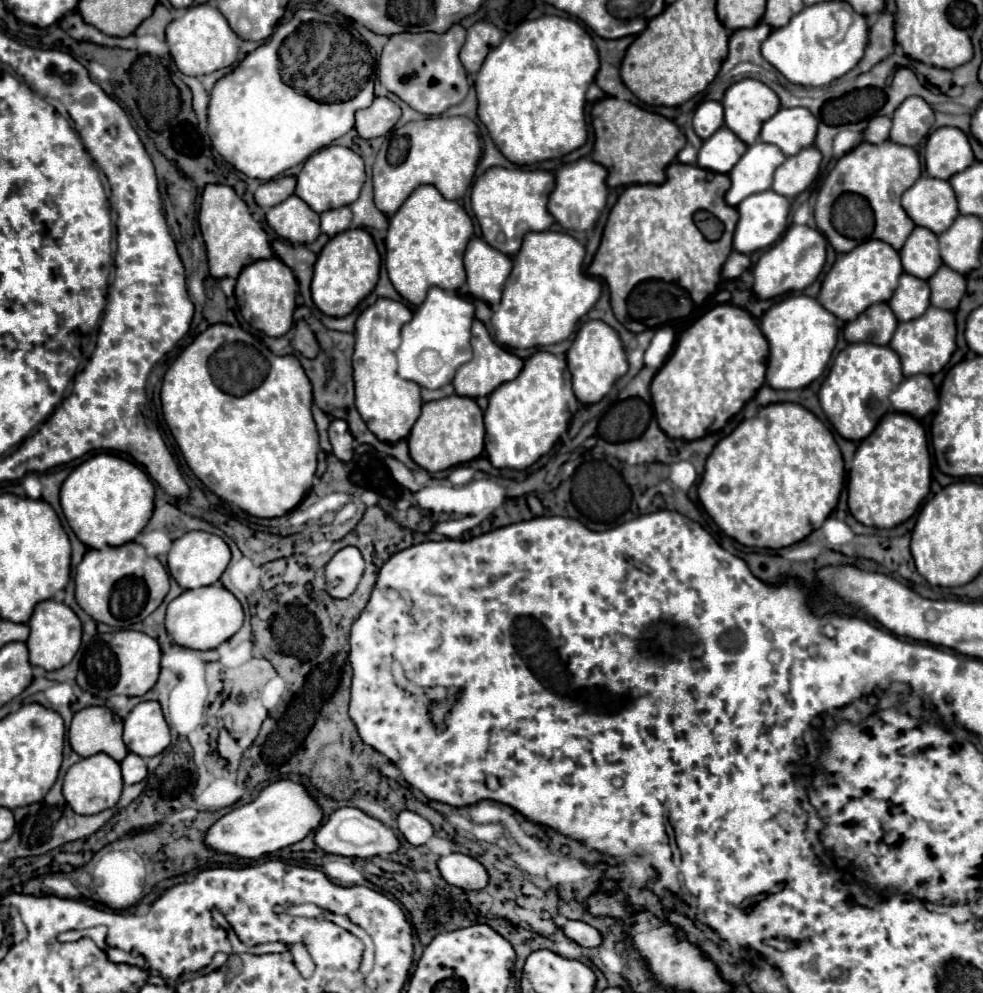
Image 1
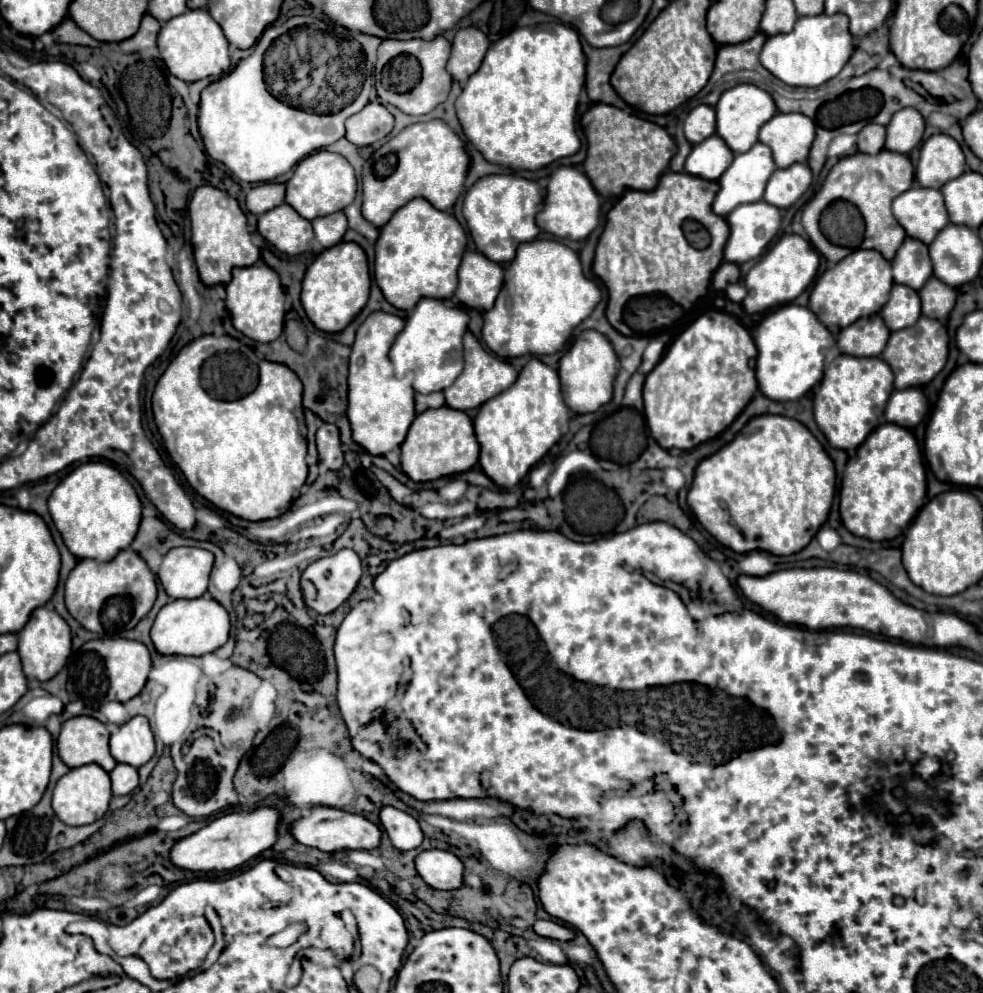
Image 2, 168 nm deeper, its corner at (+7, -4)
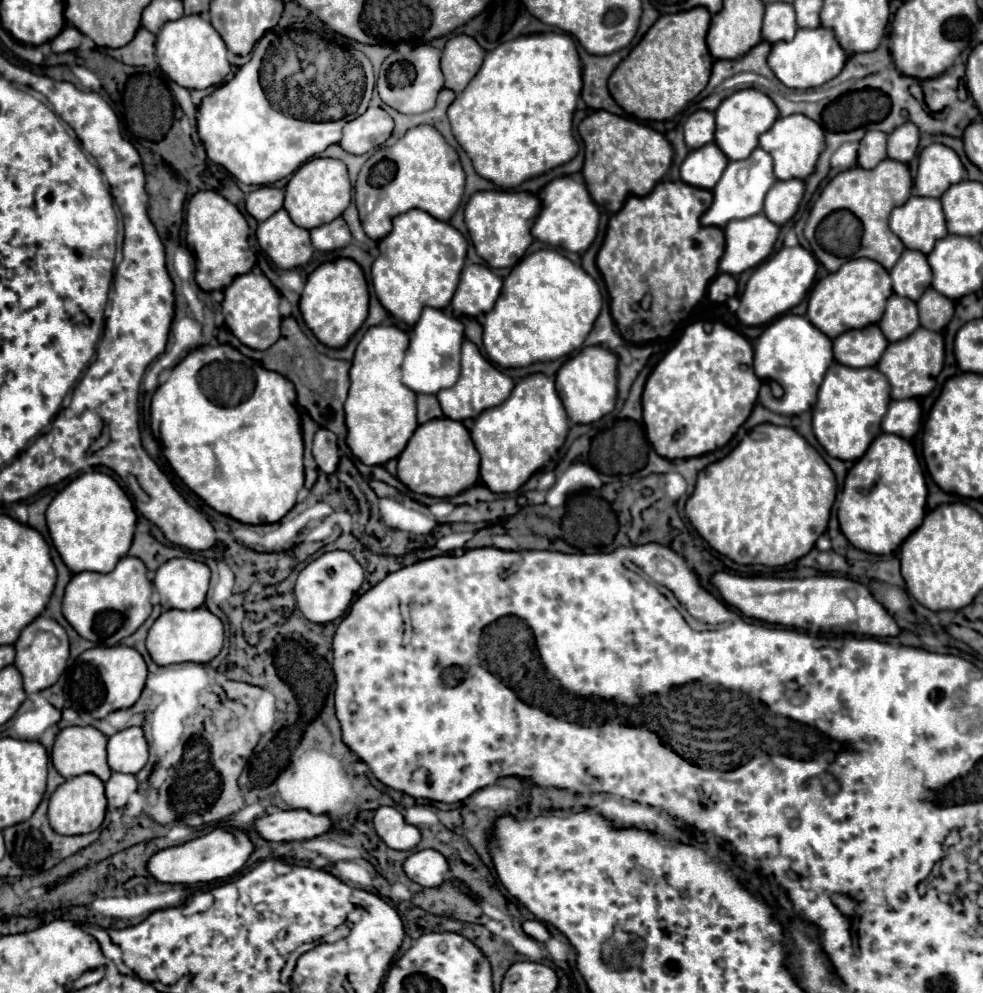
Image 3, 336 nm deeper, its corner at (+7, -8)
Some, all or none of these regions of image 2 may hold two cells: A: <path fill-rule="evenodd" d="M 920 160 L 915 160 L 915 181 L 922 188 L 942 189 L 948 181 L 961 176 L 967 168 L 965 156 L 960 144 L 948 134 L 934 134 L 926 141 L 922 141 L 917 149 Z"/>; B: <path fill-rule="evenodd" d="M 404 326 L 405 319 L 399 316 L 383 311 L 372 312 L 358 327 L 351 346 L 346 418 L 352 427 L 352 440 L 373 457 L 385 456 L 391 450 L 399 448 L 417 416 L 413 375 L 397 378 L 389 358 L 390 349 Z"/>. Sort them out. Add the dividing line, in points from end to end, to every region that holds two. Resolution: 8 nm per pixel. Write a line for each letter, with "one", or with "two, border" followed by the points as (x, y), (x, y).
A: one
B: one

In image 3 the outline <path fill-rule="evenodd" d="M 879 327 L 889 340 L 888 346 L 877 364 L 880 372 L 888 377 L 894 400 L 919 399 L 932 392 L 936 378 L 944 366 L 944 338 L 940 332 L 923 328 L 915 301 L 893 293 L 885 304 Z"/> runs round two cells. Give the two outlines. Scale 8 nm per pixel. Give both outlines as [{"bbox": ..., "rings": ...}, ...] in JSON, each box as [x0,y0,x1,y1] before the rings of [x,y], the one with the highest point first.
[{"bbox":[879,293,920,342],"rings":[[[893,293],[885,304],[879,327],[889,342],[903,340],[920,327],[919,313],[915,301]]]},{"bbox":[877,325,944,400],"rings":[[[921,325],[912,335],[903,340],[889,342],[877,364],[880,372],[888,377],[894,400],[919,399],[932,392],[936,378],[944,366],[944,338],[940,332],[923,328]]]}]

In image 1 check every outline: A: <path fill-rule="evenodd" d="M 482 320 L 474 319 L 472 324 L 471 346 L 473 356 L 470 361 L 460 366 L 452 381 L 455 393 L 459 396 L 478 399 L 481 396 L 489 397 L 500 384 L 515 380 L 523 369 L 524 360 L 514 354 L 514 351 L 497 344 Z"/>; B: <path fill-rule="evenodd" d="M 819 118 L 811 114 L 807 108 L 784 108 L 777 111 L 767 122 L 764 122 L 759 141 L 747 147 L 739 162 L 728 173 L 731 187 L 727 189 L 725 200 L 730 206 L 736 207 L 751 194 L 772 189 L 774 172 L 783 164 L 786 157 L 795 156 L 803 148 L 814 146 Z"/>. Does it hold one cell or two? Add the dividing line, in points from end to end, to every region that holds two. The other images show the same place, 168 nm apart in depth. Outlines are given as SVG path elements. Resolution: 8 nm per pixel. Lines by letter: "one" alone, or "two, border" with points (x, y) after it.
A: one
B: two, border (759, 141), (772, 143), (786, 156)

